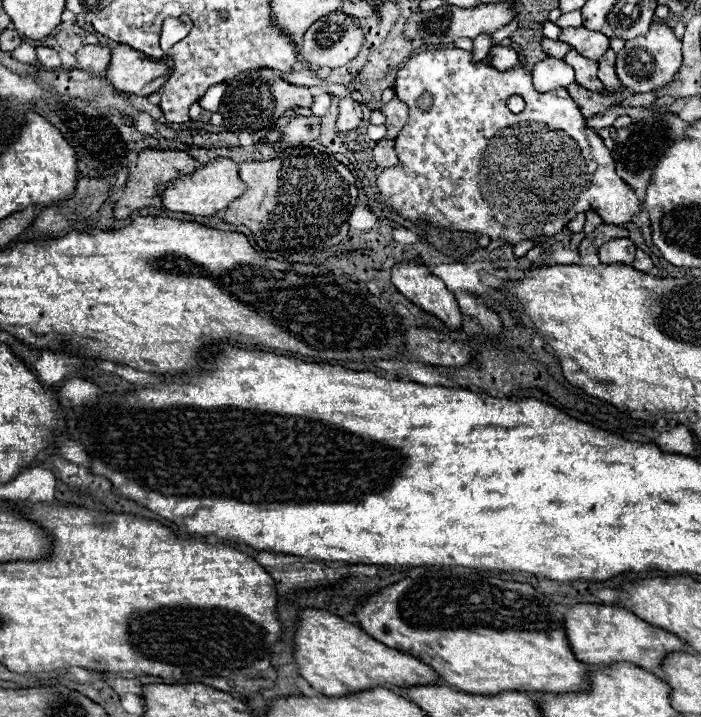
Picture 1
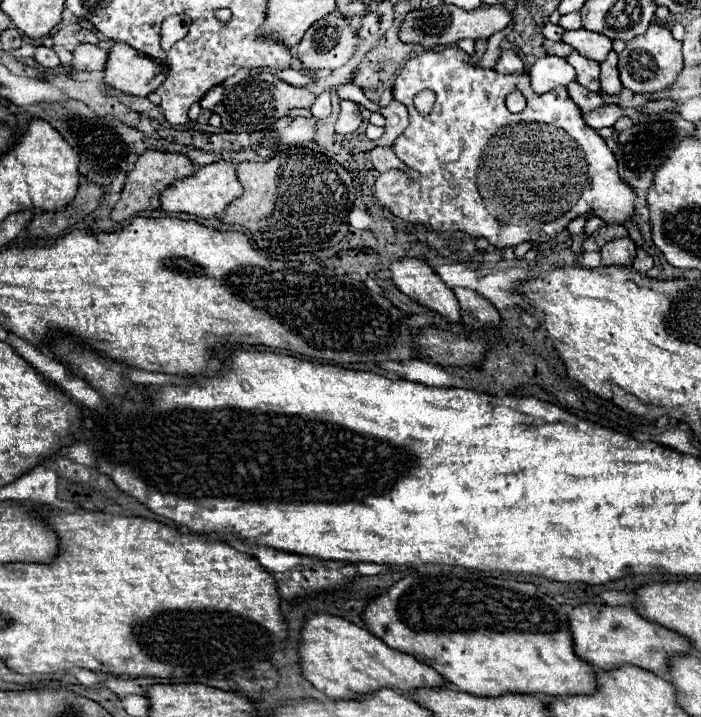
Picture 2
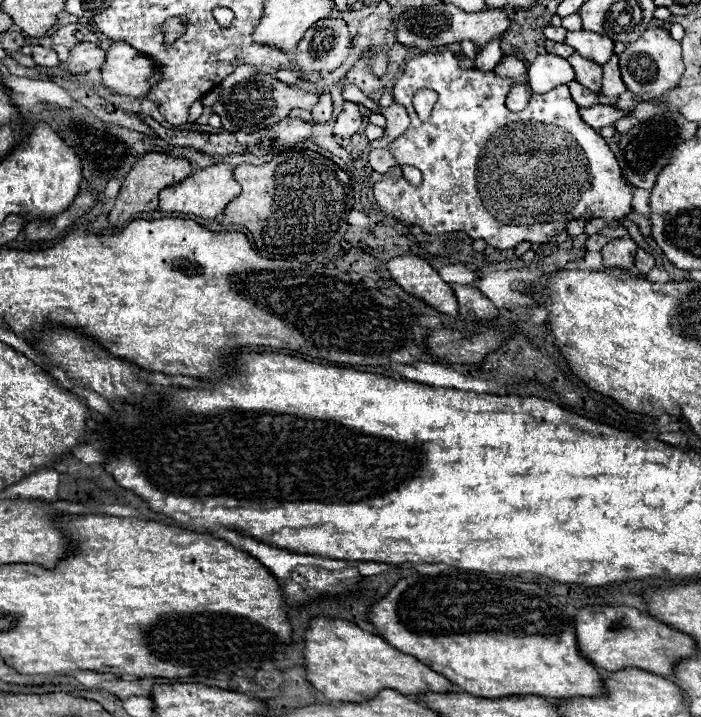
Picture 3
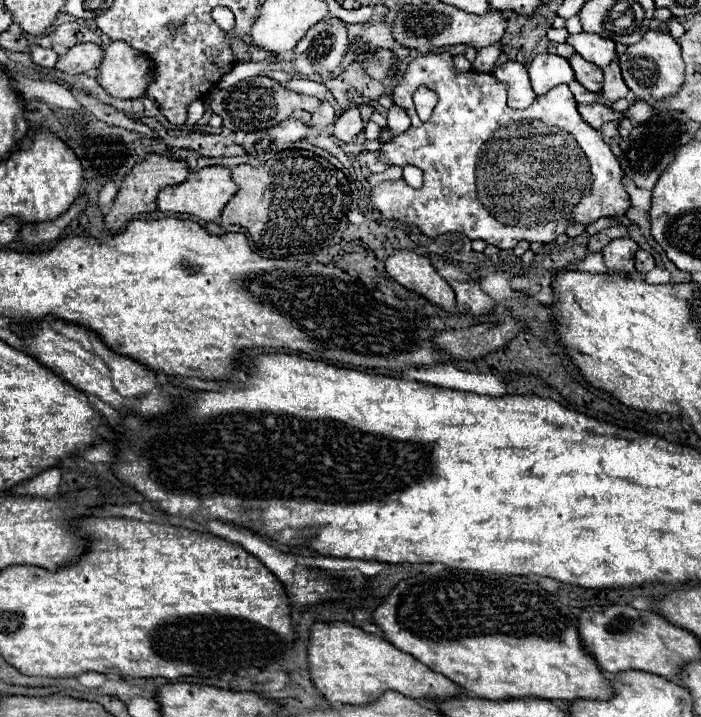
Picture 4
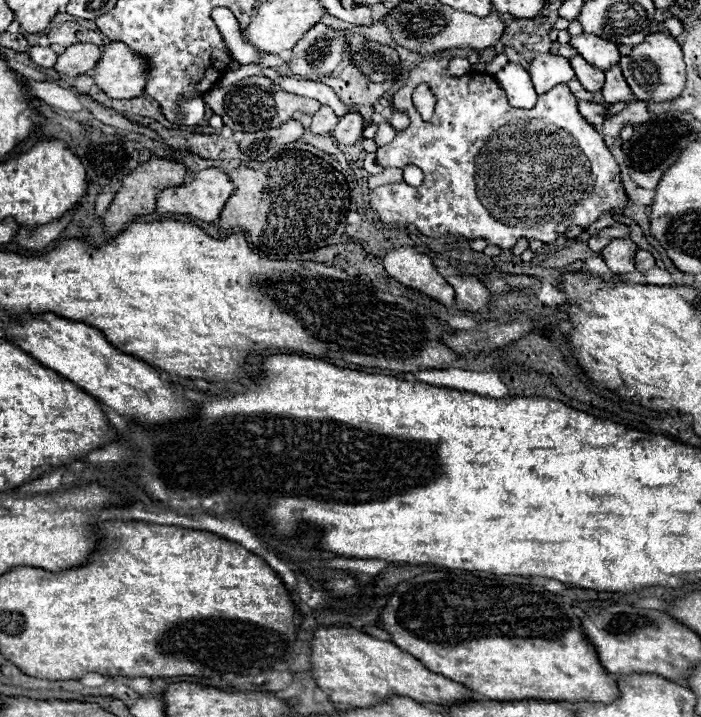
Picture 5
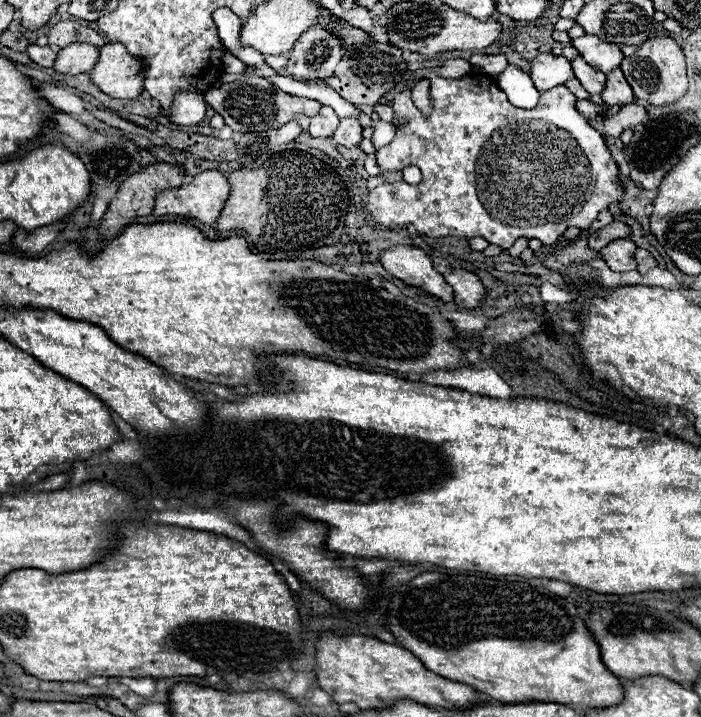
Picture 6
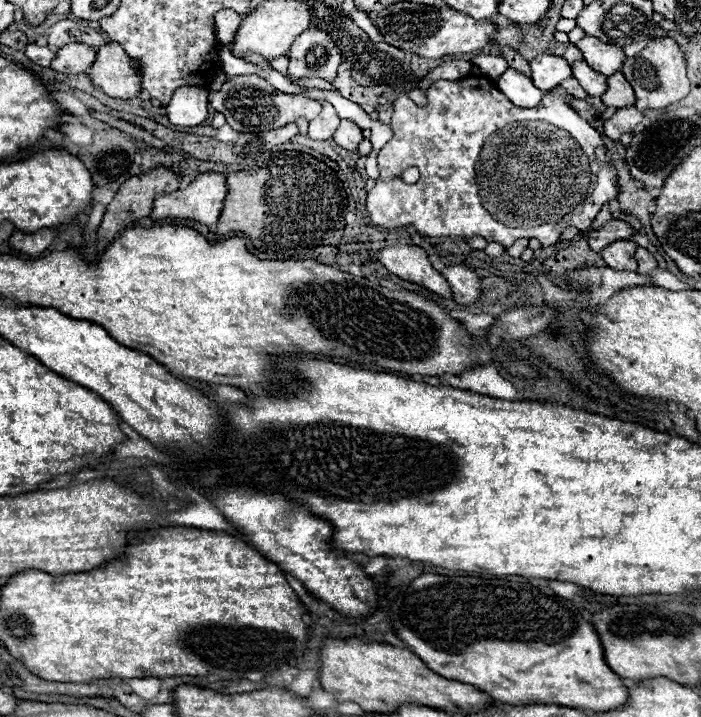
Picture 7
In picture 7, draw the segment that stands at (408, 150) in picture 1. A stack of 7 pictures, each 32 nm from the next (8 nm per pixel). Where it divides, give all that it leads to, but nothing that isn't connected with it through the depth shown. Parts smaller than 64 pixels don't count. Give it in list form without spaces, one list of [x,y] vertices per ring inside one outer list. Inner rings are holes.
[[[478,74],[478,76],[464,76],[464,78],[460,78],[460,80],[434,80],[432,82],[432,86],[428,88],[428,106],[426,108],[420,108],[420,106],[416,106],[410,98],[408,98],[408,92],[404,92],[404,94],[398,94],[398,98],[394,100],[394,114],[392,114],[392,122],[390,122],[390,126],[392,126],[392,130],[394,130],[394,138],[378,152],[378,164],[380,164],[380,182],[368,192],[368,200],[366,200],[366,208],[368,208],[368,212],[370,212],[370,218],[372,218],[372,222],[374,224],[378,224],[378,226],[384,226],[384,228],[390,228],[390,230],[394,230],[394,228],[402,228],[402,226],[408,226],[408,224],[412,224],[420,234],[424,234],[424,236],[432,236],[432,238],[440,238],[440,236],[464,236],[464,238],[474,238],[474,236],[482,236],[482,238],[486,238],[488,242],[498,242],[498,244],[502,244],[504,248],[510,248],[518,238],[526,238],[526,240],[532,240],[532,238],[536,238],[536,240],[540,240],[542,242],[542,246],[552,246],[552,244],[556,244],[558,242],[558,238],[560,238],[560,234],[566,230],[566,228],[570,228],[570,226],[576,226],[576,228],[580,228],[580,230],[588,230],[590,228],[590,224],[592,224],[592,220],[596,218],[596,214],[602,210],[602,206],[604,204],[608,204],[608,202],[612,202],[612,200],[616,200],[618,196],[620,196],[620,186],[618,186],[618,178],[616,178],[616,168],[610,164],[610,158],[608,158],[608,152],[606,152],[606,148],[604,148],[604,142],[602,142],[602,136],[600,136],[600,132],[596,132],[590,124],[588,124],[588,120],[584,120],[572,106],[570,106],[570,102],[572,102],[574,98],[564,90],[564,88],[554,88],[554,90],[550,90],[550,92],[544,92],[544,96],[542,96],[542,100],[540,100],[540,104],[536,106],[536,108],[516,108],[498,88],[496,88],[496,84],[488,78],[488,76],[482,76],[482,74]],[[410,166],[416,166],[416,168],[420,168],[420,180],[416,182],[416,184],[406,184],[406,182],[402,182],[400,178],[396,178],[396,180],[392,180],[394,176],[400,176],[406,168],[410,168]]]

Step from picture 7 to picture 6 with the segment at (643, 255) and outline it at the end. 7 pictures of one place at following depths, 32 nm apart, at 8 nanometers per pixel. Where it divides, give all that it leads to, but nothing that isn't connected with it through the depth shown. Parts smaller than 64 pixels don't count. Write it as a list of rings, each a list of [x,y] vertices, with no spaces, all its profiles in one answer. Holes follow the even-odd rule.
[[[638,248],[638,250],[636,250],[636,264],[638,264],[636,270],[638,270],[640,274],[646,274],[650,268],[656,266],[656,260],[652,258],[652,254],[650,254],[648,250]]]

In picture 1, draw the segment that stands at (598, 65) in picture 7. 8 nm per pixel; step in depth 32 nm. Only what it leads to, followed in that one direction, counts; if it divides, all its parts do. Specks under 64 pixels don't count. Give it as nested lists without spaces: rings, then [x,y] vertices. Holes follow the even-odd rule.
[[[564,28],[560,32],[560,40],[570,44],[574,50],[578,50],[582,56],[590,60],[598,60],[608,48],[610,40],[602,32],[594,32],[588,28]]]

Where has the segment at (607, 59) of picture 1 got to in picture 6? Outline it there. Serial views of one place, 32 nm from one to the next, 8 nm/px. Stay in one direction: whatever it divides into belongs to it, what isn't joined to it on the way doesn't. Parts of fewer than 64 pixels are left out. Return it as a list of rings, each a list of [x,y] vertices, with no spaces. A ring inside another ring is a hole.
[[[614,68],[614,70],[608,72],[606,76],[608,76],[608,80],[606,80],[606,88],[604,88],[604,92],[602,92],[602,100],[604,100],[608,106],[634,102],[632,88],[630,88],[630,84],[624,80],[624,74],[622,74],[620,68]]]

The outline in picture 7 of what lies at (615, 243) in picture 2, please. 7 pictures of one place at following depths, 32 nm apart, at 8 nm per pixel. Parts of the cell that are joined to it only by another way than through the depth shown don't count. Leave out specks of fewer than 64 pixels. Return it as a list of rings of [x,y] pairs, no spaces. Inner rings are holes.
[[[616,240],[612,244],[608,244],[602,250],[602,258],[606,260],[606,264],[612,270],[636,270],[636,260],[634,260],[634,252],[636,252],[636,244],[632,240]]]

